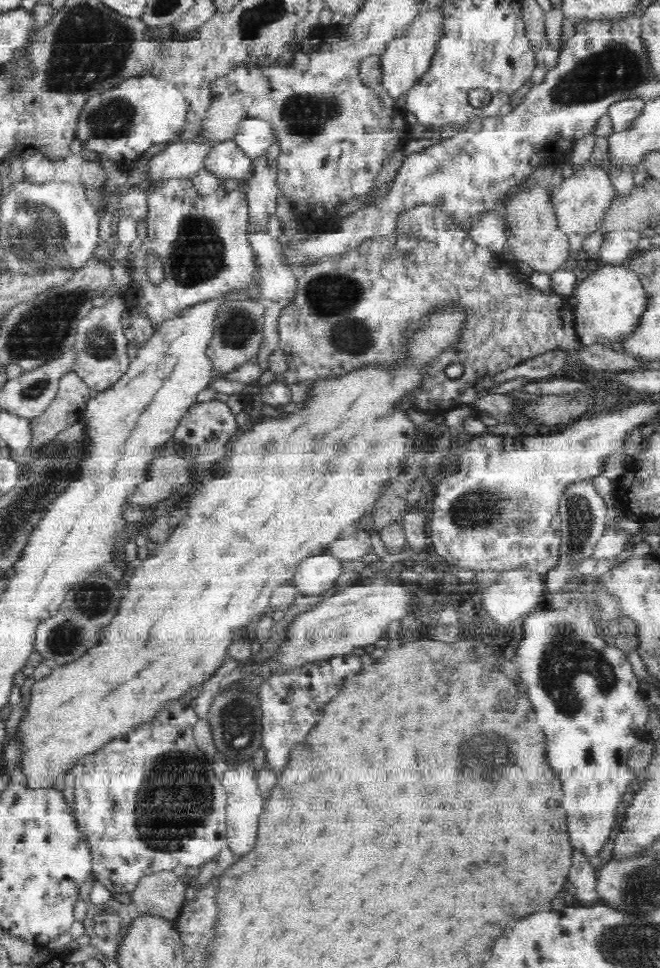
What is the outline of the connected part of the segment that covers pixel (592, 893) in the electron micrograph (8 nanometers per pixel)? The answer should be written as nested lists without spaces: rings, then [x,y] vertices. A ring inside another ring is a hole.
[[[572,848],[572,866],[568,870],[568,882],[572,882],[572,886],[576,888],[577,903],[583,905],[592,905],[598,898],[597,877],[590,859],[591,857],[580,852],[578,848]]]

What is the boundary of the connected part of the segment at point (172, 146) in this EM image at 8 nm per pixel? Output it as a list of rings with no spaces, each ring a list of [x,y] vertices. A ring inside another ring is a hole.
[[[201,140],[170,142],[164,151],[154,154],[146,172],[150,182],[164,182],[171,179],[192,179],[204,168],[203,161],[211,146]]]

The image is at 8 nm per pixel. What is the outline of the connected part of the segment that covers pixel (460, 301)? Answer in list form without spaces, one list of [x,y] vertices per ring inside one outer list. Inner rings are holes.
[[[415,205],[395,220],[394,230],[390,234],[368,238],[334,260],[324,259],[314,268],[299,274],[297,280],[295,299],[284,306],[278,317],[278,348],[286,357],[285,383],[291,390],[293,402],[304,403],[322,381],[332,381],[332,378],[367,369],[370,365],[388,371],[407,367],[413,358],[411,344],[415,334],[429,325],[432,315],[441,313],[436,310],[448,306],[456,306],[456,311],[464,315],[464,320],[454,340],[442,346],[436,356],[418,366],[422,382],[414,392],[404,396],[416,410],[422,410],[422,413],[434,418],[446,416],[452,409],[470,402],[464,400],[466,384],[474,387],[480,378],[486,382],[484,390],[488,390],[494,386],[490,378],[497,372],[554,348],[574,348],[579,342],[574,328],[573,307],[567,298],[554,292],[543,293],[533,289],[509,257],[476,244],[468,227],[462,226],[449,212],[433,205]],[[402,235],[418,239],[412,250],[397,247],[398,237]],[[458,362],[462,363],[464,373],[460,378],[449,378],[444,370]]]

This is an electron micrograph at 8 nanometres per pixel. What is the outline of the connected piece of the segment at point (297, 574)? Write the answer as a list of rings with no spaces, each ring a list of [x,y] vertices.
[[[322,552],[303,558],[295,568],[290,583],[302,595],[325,594],[337,588],[344,579],[341,574],[341,561],[327,552]]]

